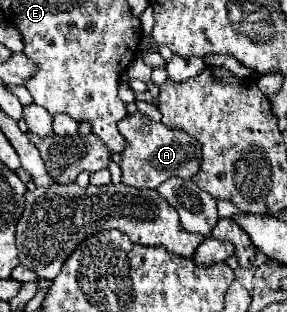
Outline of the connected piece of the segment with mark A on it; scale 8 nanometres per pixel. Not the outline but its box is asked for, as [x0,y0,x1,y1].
[117,112,201,188]

